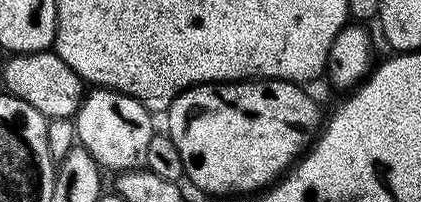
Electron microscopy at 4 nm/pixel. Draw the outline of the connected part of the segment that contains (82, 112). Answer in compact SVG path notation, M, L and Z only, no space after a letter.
M94 87L85 92L77 115L73 116L77 142L107 172L125 173L147 166L150 142L154 139L152 113L140 101L107 87Z

